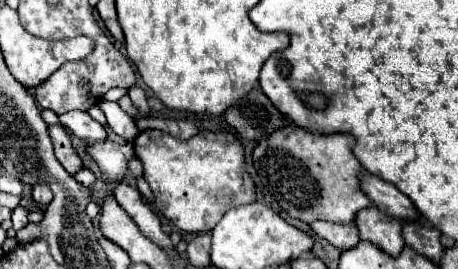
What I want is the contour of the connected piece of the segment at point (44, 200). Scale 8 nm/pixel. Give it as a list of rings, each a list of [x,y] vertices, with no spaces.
[[[35,184],[35,186],[33,186],[33,200],[35,200],[37,204],[49,204],[49,202],[53,200],[49,186],[47,186],[47,184]]]

